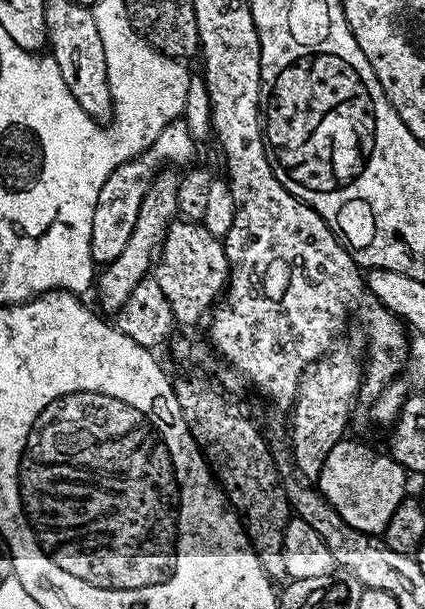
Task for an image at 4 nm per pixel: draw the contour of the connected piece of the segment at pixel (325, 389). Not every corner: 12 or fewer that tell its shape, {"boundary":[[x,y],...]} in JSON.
{"boundary":[[331,349],[289,411],[297,477],[317,483],[343,441],[364,366]]}

